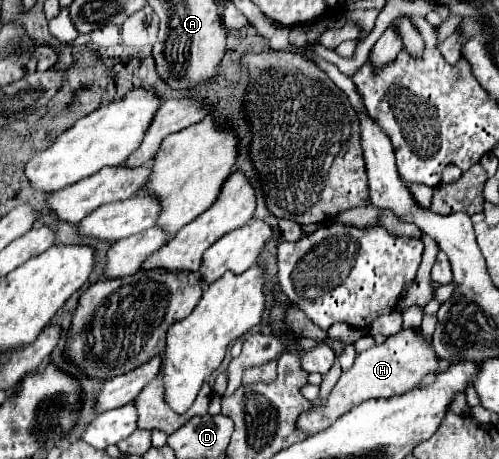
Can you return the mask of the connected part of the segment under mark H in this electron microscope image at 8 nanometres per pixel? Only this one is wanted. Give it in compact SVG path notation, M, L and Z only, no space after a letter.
M402 329L386 337L384 343L374 345L368 351L360 353L354 365L342 373L332 393L328 395L326 403L316 401L314 407L308 413L304 413L304 417L298 417L296 425L304 433L314 435L322 429L328 429L338 417L342 417L344 413L348 413L366 399L392 397L398 393L406 393L406 389L418 387L426 375L438 371L438 365L440 365L440 357L436 355L432 341L428 341L420 329Z

